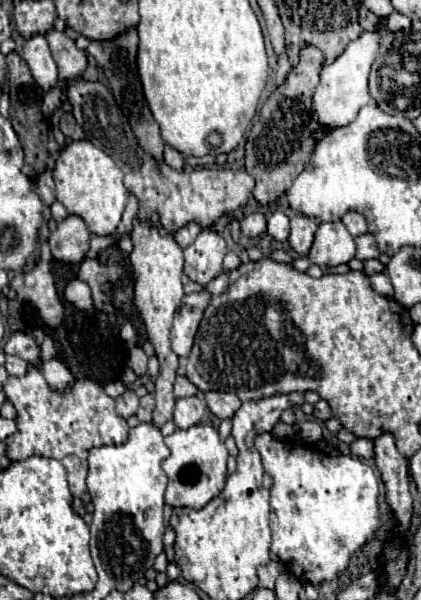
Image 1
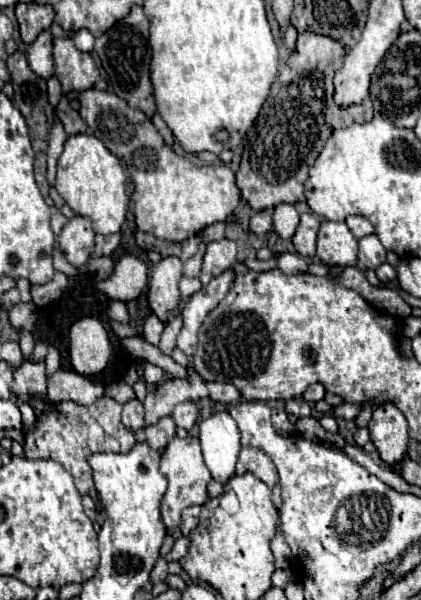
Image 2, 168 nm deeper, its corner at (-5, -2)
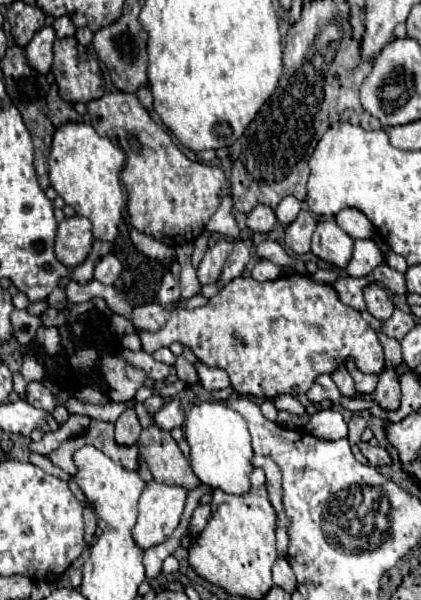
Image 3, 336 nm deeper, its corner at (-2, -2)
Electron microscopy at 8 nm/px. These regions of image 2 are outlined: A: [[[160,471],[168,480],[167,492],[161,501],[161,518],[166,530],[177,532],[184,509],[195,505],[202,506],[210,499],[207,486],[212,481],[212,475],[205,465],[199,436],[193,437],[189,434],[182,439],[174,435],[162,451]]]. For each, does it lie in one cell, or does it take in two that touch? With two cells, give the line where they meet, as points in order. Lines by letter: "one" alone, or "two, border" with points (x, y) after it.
A: one

